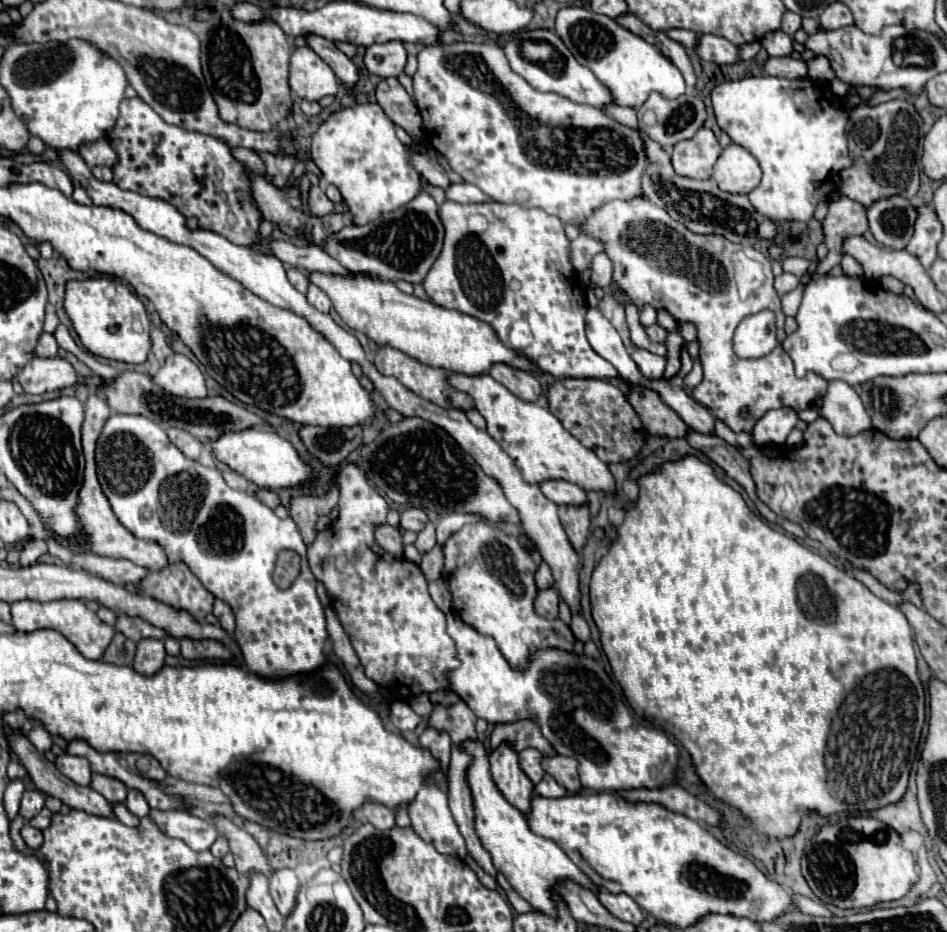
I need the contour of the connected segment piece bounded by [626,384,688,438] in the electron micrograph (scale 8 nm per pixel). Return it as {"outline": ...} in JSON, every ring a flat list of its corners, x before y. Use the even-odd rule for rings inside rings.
{"outline":[[630,384,630,392,626,394,626,400,632,404,632,408,640,416,644,428,650,434,668,436,668,438,686,436,688,426,684,424,684,420,672,408,668,408,662,402,658,392,644,388,644,386]]}

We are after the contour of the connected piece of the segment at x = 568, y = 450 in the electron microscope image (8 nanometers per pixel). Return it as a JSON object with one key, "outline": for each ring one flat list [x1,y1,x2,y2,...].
{"outline":[[450,374,450,384,472,396,476,410,488,424,488,434,510,456,526,482,540,484,542,480,562,478,584,490,602,490,608,494,614,492,614,478,608,470,608,464,602,462,592,450,582,446,580,440,574,438,548,408,540,406,538,402,526,402,514,396,488,374]]}

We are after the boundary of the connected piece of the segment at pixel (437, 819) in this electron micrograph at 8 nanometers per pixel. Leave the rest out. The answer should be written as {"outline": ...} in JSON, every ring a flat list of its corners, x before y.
{"outline":[[422,788,414,798,414,804,410,804,408,814,418,836,438,852,458,856,460,860,468,856,464,838,450,814,448,796,440,788]]}

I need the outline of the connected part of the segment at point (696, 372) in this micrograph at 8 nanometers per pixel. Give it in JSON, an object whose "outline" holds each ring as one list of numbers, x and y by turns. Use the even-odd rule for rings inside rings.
{"outline":[[694,362,694,368,692,368,692,372,684,378,684,384,688,386,688,388,694,388,694,386,698,386,702,382,702,364,700,362]]}

